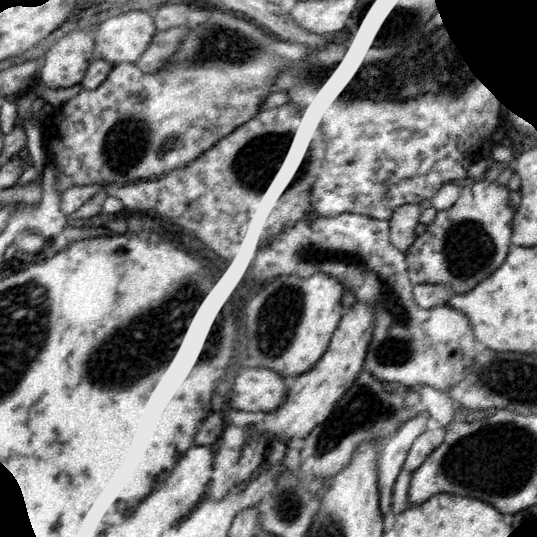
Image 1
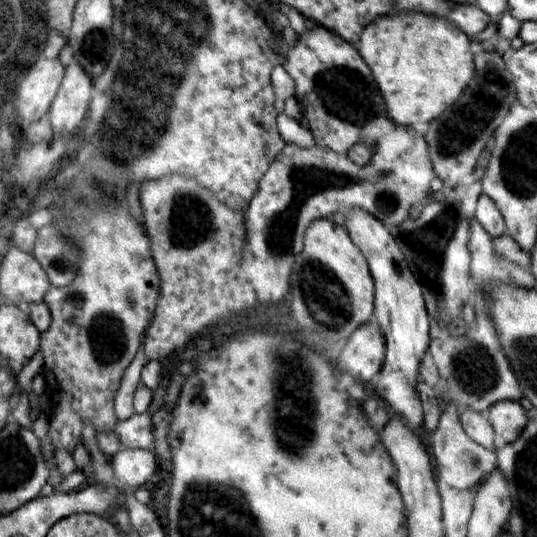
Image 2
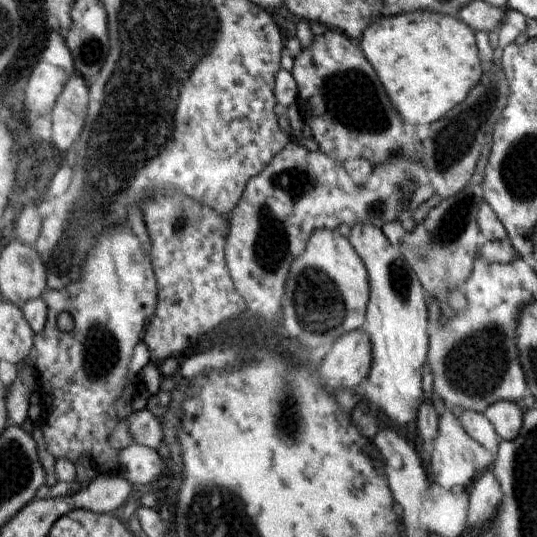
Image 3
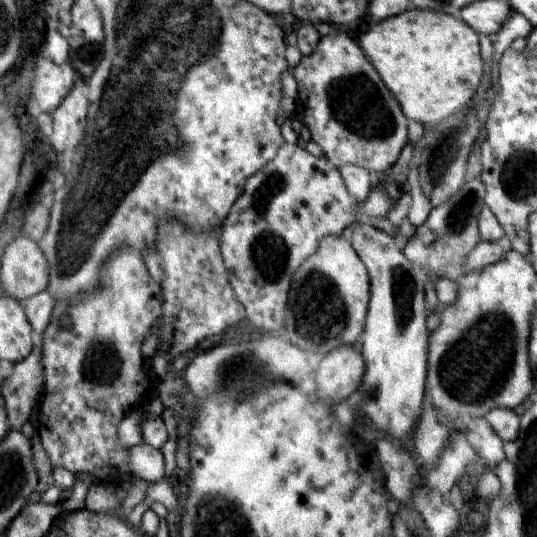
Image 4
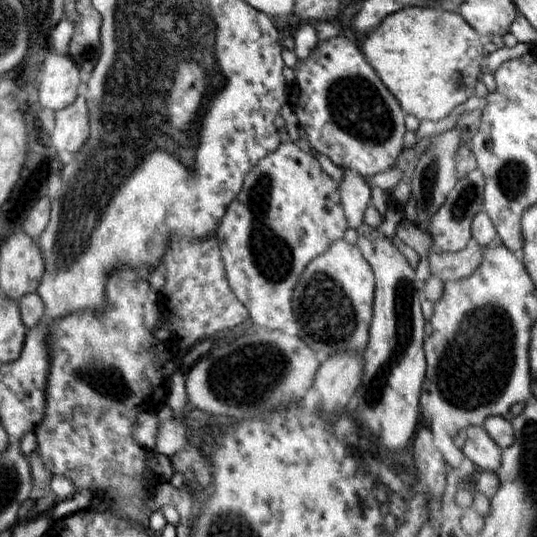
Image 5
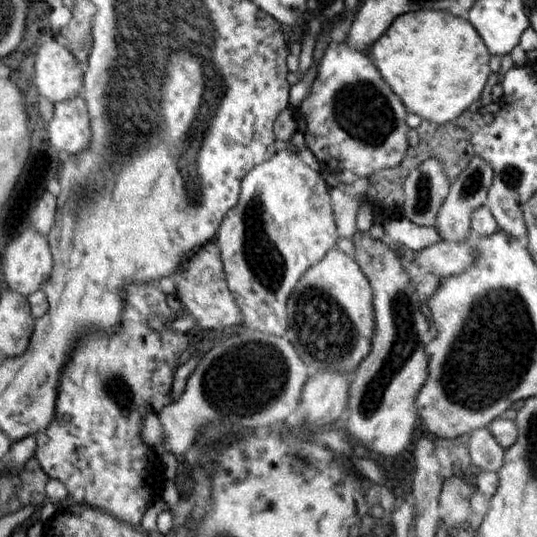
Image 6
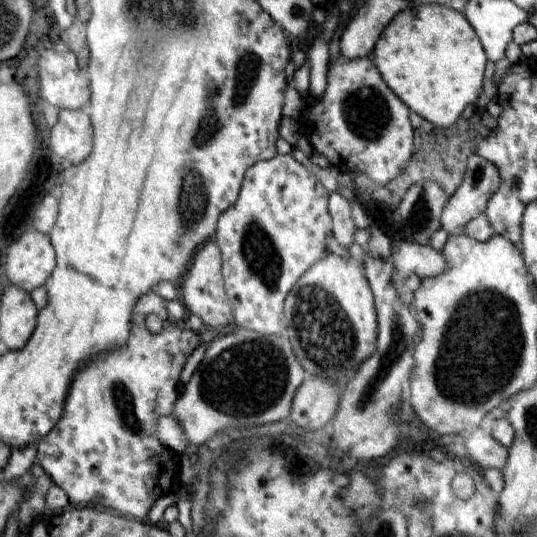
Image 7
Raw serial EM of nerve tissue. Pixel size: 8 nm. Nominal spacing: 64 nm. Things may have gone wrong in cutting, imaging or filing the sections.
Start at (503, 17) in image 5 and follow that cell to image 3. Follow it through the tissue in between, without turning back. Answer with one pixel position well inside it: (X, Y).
(480, 16)

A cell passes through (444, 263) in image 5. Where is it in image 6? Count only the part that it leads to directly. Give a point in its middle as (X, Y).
(444, 260)

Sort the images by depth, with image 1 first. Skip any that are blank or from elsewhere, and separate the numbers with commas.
1, 2, 3, 4, 5, 6, 7

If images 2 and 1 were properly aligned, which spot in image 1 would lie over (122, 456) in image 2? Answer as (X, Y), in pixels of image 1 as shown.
(31, 224)

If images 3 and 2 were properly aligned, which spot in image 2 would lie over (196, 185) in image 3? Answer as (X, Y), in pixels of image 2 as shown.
(203, 189)

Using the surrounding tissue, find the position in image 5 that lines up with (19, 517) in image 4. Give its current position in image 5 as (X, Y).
(20, 519)

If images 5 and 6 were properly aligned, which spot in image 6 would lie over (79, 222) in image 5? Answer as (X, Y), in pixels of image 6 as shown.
(82, 221)

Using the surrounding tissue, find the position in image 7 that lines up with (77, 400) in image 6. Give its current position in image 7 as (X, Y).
(79, 399)

